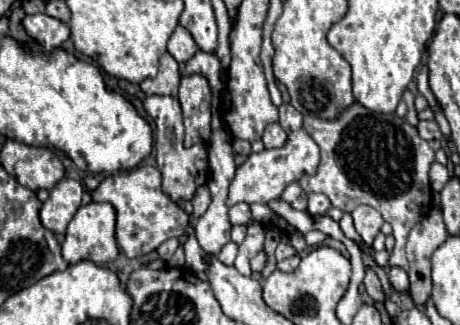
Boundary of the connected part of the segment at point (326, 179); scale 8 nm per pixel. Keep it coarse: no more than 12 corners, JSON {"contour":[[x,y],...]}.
{"contour":[[353,103],[333,121],[305,117],[321,149],[299,179],[351,213],[391,223],[389,263],[431,209],[441,143],[397,115]]}

